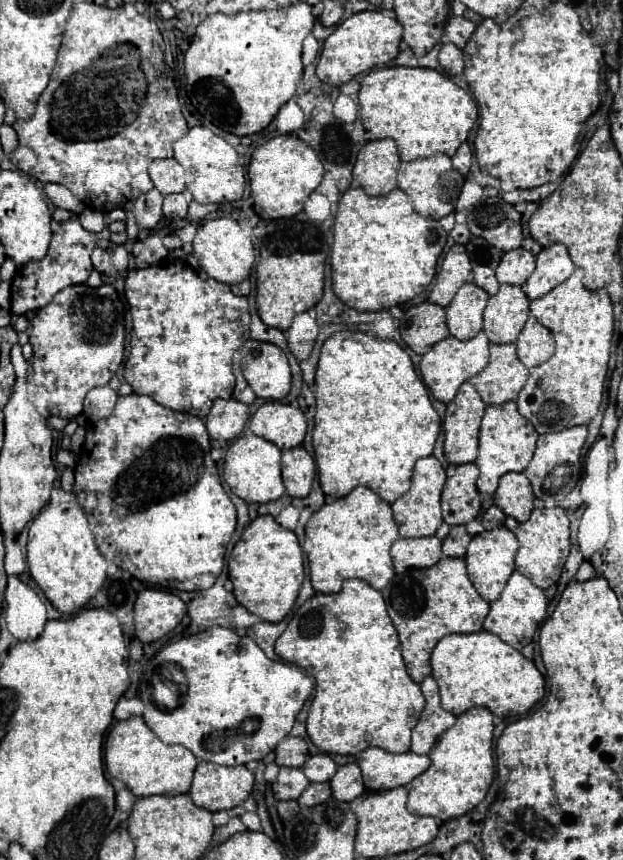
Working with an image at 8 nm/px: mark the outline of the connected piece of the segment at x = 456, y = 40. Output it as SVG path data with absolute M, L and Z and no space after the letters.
M451 17L447 23L447 29L445 29L445 35L453 45L457 45L457 49L463 51L467 39L475 33L475 29L477 29L477 25L473 21L469 21L465 17Z

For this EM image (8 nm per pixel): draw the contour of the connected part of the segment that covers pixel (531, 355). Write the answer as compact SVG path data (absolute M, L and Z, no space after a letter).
M533 315L529 317L525 329L515 341L517 355L527 369L545 363L555 353L555 339L549 329L545 329Z

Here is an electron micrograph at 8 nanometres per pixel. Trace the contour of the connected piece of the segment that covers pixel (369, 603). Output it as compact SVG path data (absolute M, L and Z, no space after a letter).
M349 579L337 595L315 593L303 603L287 623L287 631L275 643L275 655L301 665L315 679L315 699L309 707L307 731L315 746L323 753L357 755L367 747L381 747L393 753L407 753L411 731L417 725L415 709L425 707L419 685L409 677L399 651L399 635L387 613L382 593L367 581Z

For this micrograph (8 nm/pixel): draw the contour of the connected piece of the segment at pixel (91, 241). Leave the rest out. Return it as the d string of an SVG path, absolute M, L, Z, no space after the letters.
M67 219L59 223L59 229L53 233L51 249L43 259L29 261L19 267L17 275L11 283L11 313L13 315L25 315L29 311L43 309L55 293L65 289L67 285L85 283L89 273L93 271L91 265L91 251L95 247L95 235L85 231L77 219Z

